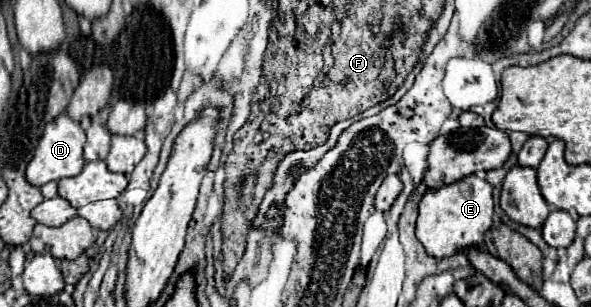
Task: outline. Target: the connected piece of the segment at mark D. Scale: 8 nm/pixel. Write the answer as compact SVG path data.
M62 113L62 117L56 117L50 125L46 125L46 129L34 149L34 155L32 155L32 159L26 167L26 173L24 173L26 181L34 187L42 187L48 181L58 181L64 177L78 175L84 167L84 157L82 157L84 141L86 141L86 135L82 131L80 123L72 121L66 113Z

